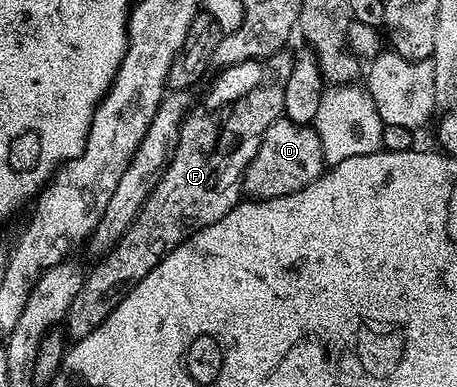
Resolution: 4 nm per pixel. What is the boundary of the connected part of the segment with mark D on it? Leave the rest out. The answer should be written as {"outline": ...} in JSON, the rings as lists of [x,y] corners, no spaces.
{"outline":[[[278,119],[275,123],[271,123],[271,127],[267,127],[267,131],[261,136],[257,154],[245,169],[243,193],[246,198],[263,201],[291,195],[318,181],[326,169],[323,147],[319,143],[316,129]]]}

